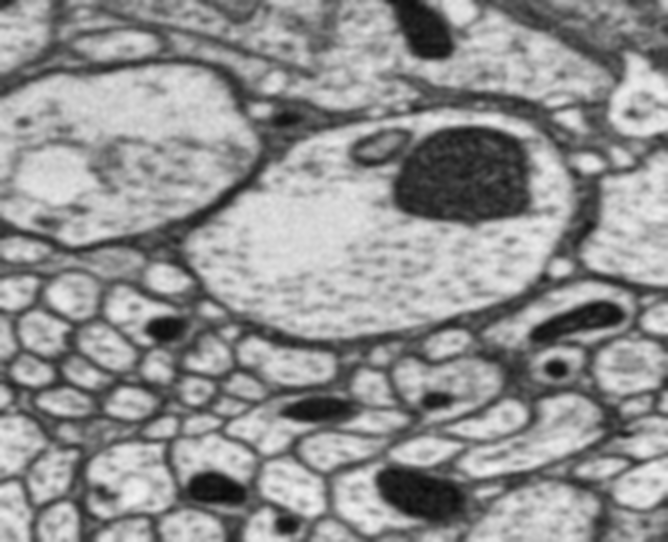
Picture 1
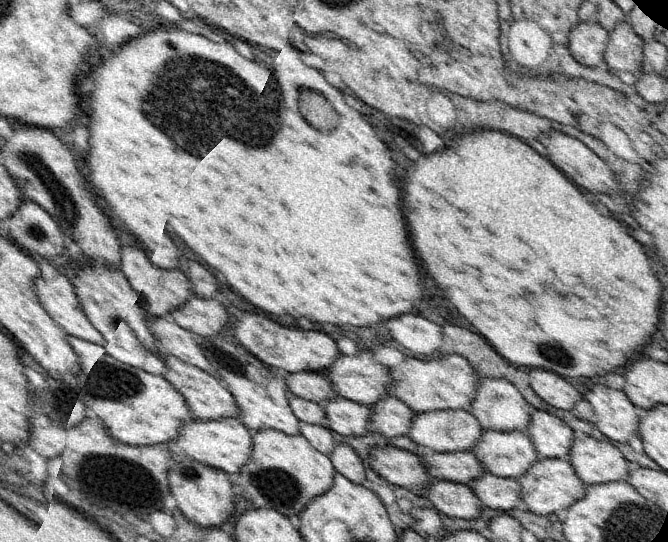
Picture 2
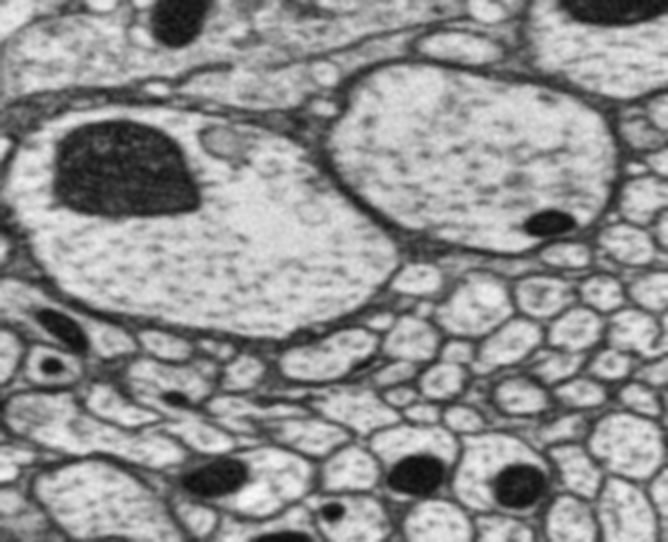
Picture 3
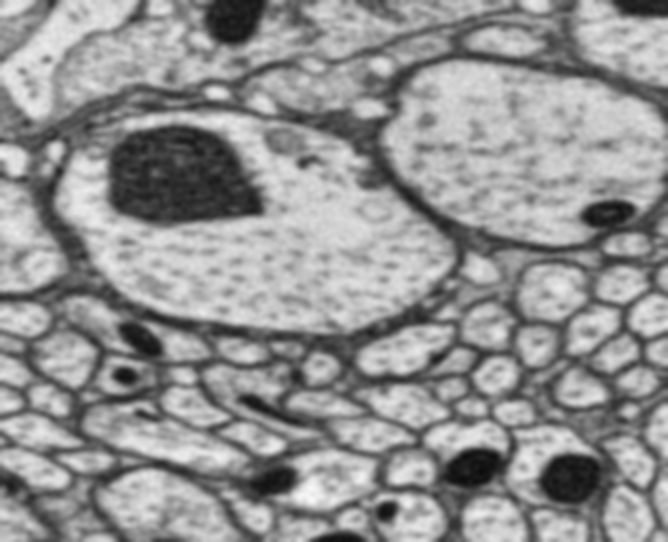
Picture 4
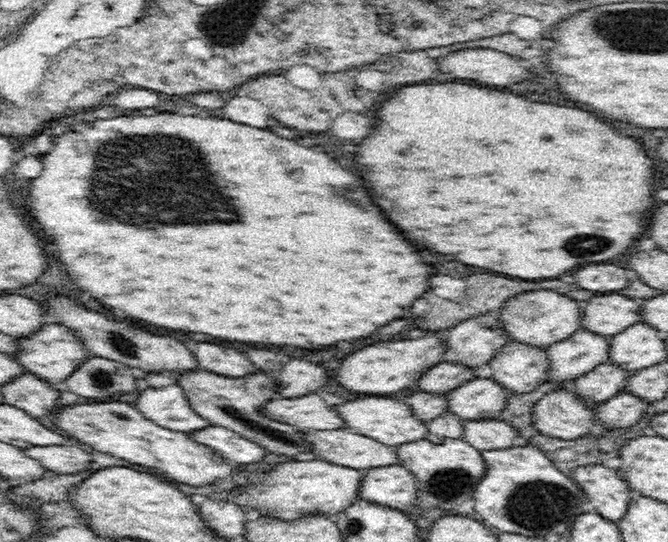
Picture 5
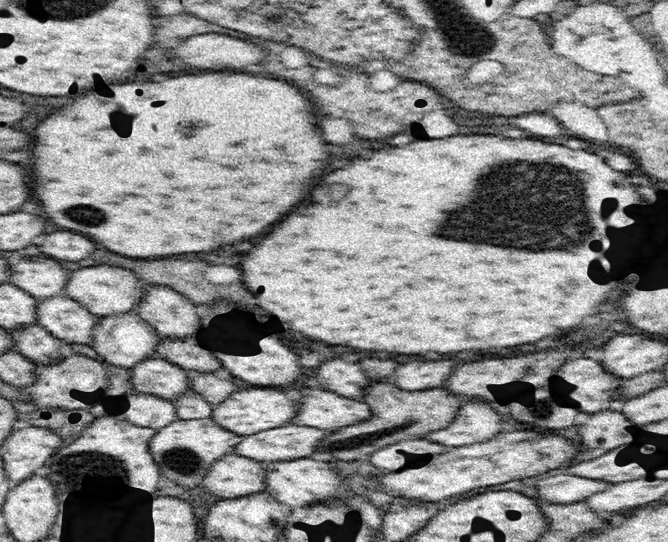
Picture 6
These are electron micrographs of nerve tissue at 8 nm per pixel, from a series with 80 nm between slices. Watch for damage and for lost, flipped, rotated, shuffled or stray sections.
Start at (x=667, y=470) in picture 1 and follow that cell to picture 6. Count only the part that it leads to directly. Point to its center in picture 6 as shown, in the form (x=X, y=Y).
(x=621, y=496)

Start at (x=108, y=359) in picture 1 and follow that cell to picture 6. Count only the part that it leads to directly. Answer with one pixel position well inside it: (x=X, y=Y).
(x=62, y=317)

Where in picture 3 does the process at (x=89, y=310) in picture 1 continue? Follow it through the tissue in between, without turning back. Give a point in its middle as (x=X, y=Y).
(x=542, y=298)

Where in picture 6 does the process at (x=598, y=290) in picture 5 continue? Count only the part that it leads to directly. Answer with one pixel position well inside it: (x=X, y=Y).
(x=66, y=248)

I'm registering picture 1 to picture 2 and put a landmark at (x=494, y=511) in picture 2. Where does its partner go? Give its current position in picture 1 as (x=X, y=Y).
(x=12, y=382)

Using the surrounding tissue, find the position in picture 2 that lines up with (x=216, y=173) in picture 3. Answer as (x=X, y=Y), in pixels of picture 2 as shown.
(x=295, y=130)

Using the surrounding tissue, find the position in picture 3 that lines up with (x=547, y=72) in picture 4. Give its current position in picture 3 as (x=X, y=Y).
(x=487, y=78)

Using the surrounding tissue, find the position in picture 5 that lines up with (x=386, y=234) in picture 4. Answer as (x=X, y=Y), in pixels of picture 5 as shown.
(x=368, y=253)

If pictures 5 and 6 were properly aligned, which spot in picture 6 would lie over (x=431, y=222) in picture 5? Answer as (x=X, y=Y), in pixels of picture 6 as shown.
(x=237, y=213)

